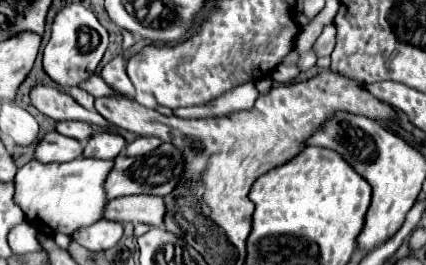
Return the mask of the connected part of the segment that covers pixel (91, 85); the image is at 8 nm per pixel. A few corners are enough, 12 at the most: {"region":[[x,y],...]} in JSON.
{"region":[[99,74],[79,84],[83,90],[101,96],[119,96]]}

